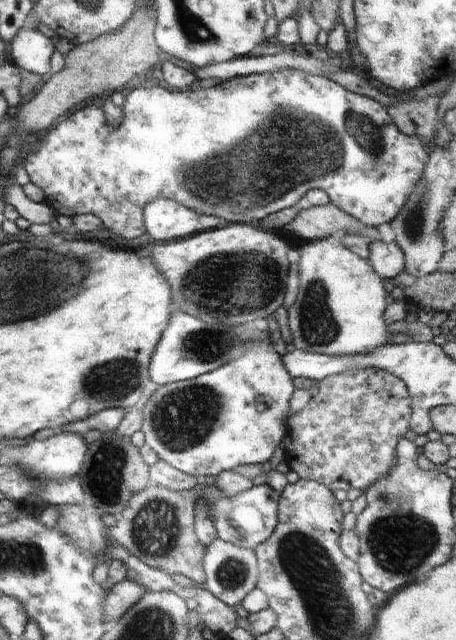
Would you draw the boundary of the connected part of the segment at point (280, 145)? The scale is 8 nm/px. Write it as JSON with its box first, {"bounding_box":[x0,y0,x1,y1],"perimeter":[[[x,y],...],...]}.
{"bounding_box":[20,69,429,238],"perimeter":[[[295,69],[293,72],[275,71],[262,75],[247,75],[222,81],[216,86],[201,88],[194,86],[184,91],[169,90],[164,83],[158,86],[142,86],[135,88],[126,94],[126,101],[122,106],[123,122],[117,128],[111,128],[105,120],[105,113],[101,102],[89,104],[73,112],[65,120],[56,124],[41,142],[37,142],[31,149],[23,153],[20,164],[29,175],[30,182],[36,184],[44,192],[44,203],[61,216],[73,218],[77,215],[91,213],[98,216],[105,228],[109,228],[113,234],[119,234],[123,238],[139,238],[146,232],[145,227],[145,204],[153,198],[171,198],[179,204],[185,205],[199,215],[215,215],[216,217],[231,220],[231,222],[251,222],[261,220],[268,215],[275,214],[278,210],[293,206],[304,194],[313,188],[321,189],[327,193],[330,203],[340,211],[346,212],[364,225],[377,227],[379,224],[391,222],[398,214],[407,197],[414,190],[415,183],[422,177],[429,148],[418,138],[403,134],[386,108],[376,99],[366,97],[353,92],[347,92],[343,86],[322,75],[305,74],[305,71]]]}

